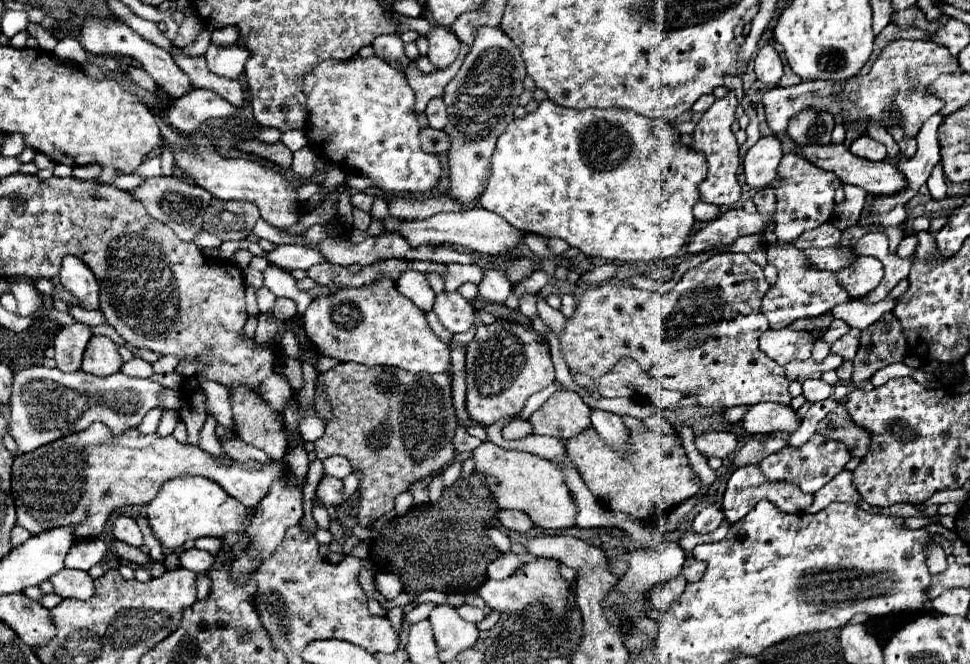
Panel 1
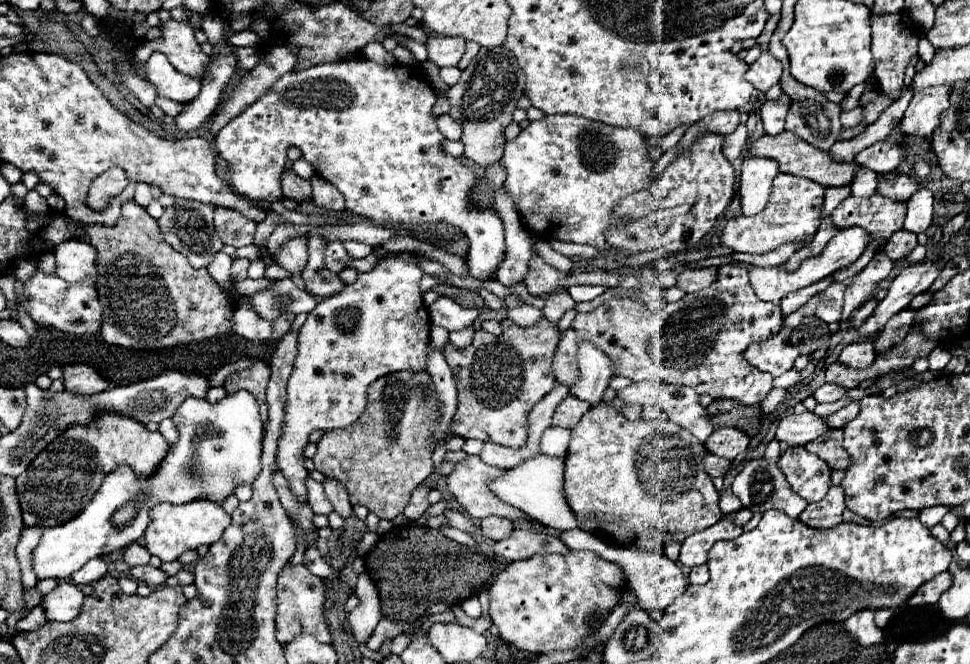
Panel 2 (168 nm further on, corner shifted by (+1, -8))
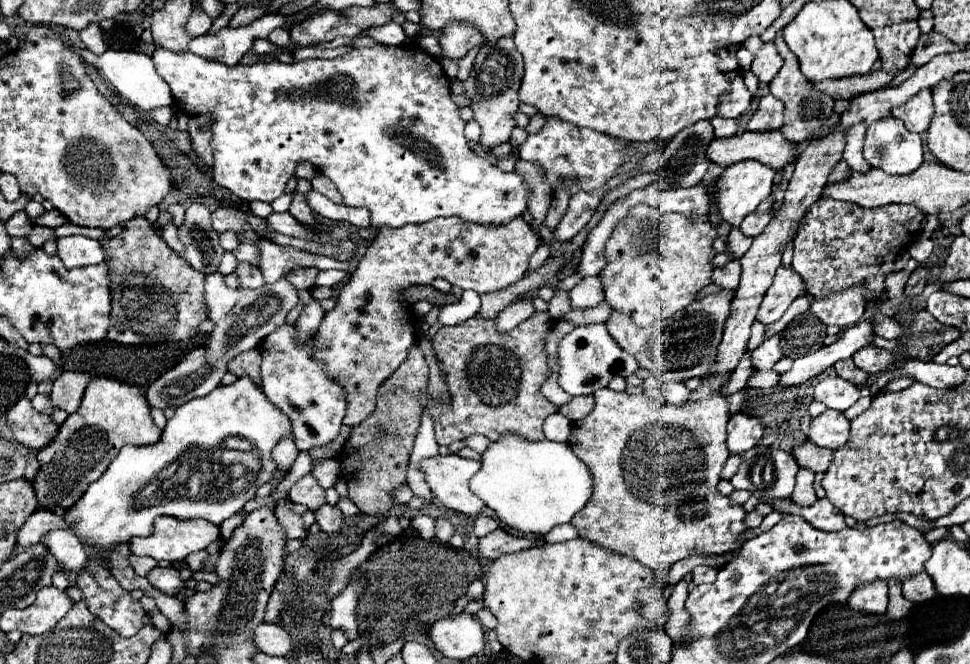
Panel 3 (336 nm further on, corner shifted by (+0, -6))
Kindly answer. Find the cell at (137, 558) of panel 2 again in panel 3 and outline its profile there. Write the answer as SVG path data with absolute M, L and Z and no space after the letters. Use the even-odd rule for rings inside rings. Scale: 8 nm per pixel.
M131 555L129 561L131 561L131 567L135 569L135 573L141 575L141 577L145 577L145 575L157 565L157 561L151 559L151 557L137 557L137 555Z

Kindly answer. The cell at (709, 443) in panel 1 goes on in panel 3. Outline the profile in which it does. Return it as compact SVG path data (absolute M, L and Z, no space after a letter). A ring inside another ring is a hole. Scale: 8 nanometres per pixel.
M737 413L729 419L727 425L727 449L731 455L743 453L751 447L757 445L757 441L763 437L765 427L761 425L761 421L757 417L745 415L745 413Z

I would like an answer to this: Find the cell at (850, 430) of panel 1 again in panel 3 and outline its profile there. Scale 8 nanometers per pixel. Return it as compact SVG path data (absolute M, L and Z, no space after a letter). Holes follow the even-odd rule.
M805 441L801 445L795 445L791 453L797 459L799 467L807 467L807 469L811 469L815 473L827 471L831 455L833 455L831 449L823 449L819 445L815 445L815 443L809 443L809 441Z

